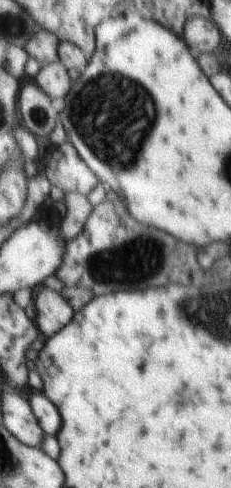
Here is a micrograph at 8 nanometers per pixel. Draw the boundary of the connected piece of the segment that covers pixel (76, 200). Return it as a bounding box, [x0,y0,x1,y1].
[60,191,95,243]

